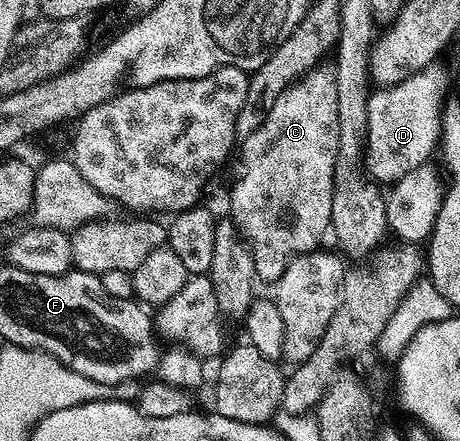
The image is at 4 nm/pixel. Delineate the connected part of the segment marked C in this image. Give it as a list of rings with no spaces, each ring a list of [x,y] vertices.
[[[317,66],[304,73],[263,113],[260,125],[239,141],[240,177],[232,184],[230,219],[244,237],[254,258],[254,270],[261,281],[282,278],[296,256],[314,252],[332,226],[332,191],[338,158],[338,82],[335,67]]]

